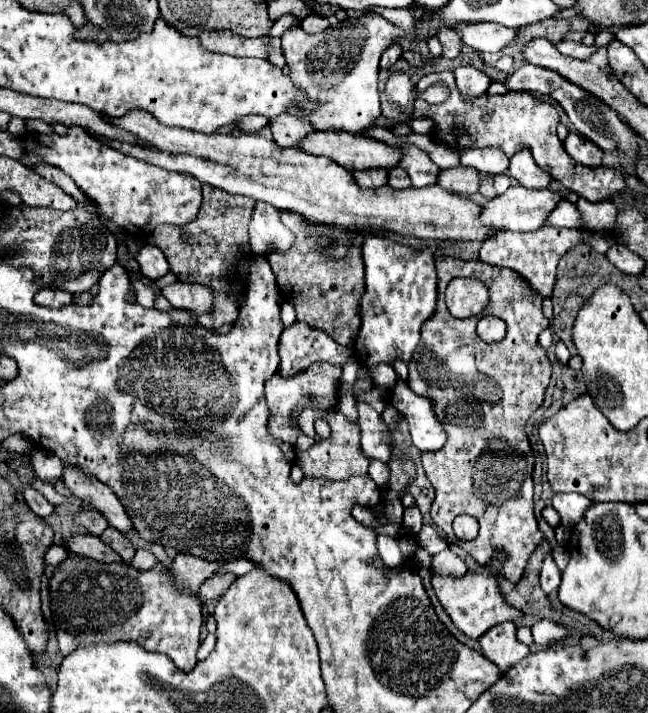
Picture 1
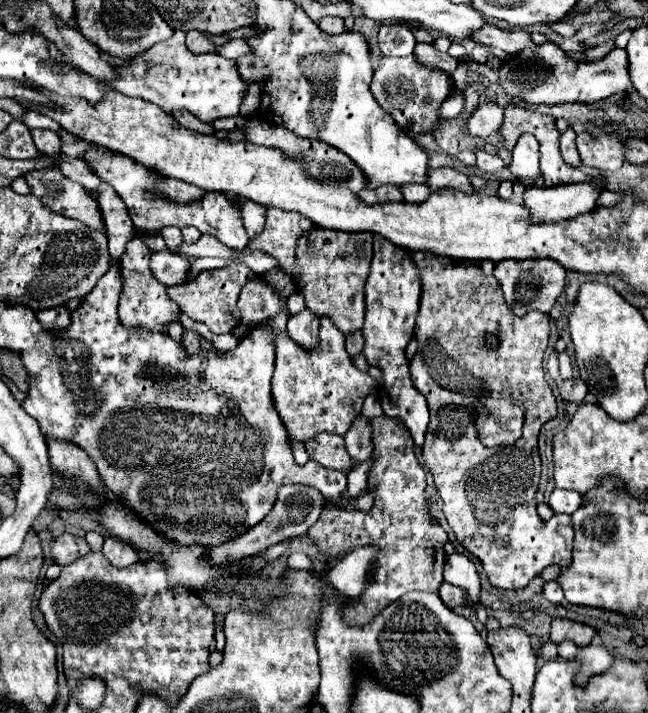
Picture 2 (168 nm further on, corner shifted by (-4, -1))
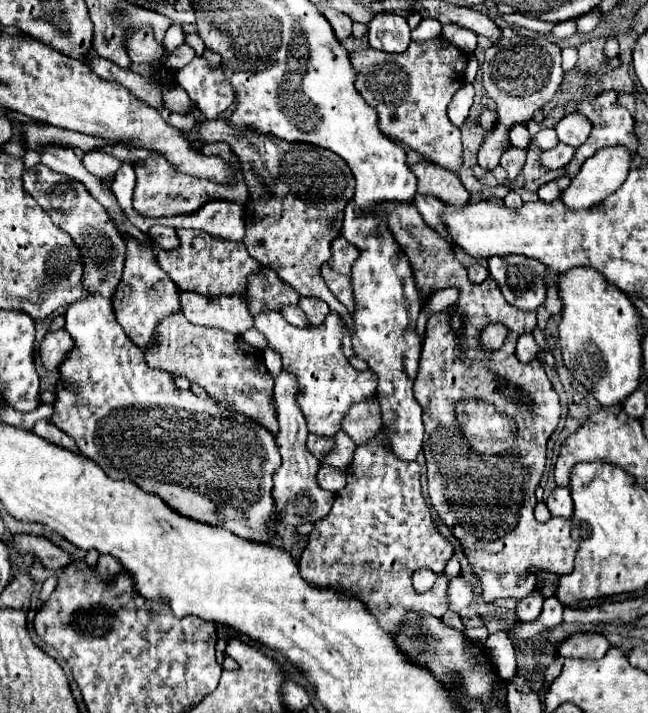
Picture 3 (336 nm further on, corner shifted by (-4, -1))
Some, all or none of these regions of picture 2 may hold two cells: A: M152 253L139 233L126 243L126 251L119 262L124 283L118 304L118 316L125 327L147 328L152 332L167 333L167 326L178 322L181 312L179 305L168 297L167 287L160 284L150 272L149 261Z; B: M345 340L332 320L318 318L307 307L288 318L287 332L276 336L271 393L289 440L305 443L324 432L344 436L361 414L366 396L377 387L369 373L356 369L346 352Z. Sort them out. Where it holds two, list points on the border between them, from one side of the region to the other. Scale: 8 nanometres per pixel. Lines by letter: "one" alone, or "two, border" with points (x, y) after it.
A: one
B: two, border (319, 318), (319, 342), (310, 351), (298, 345), (287, 332)

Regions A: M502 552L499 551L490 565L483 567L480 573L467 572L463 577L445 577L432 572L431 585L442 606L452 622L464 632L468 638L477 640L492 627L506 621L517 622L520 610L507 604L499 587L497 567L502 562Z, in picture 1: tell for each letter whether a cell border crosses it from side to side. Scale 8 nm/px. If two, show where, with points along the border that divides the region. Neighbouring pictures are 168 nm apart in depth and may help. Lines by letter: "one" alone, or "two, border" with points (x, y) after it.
A: one

